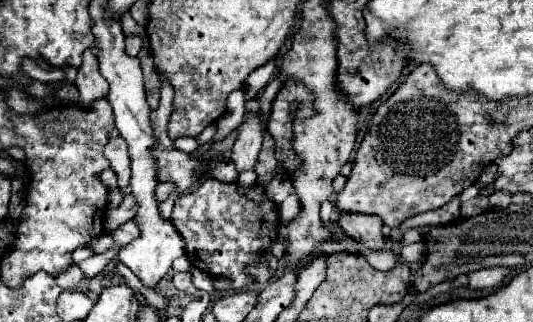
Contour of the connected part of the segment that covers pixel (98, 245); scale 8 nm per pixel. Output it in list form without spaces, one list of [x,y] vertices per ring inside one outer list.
[[[103,233],[97,236],[95,240],[91,241],[91,245],[96,254],[101,254],[101,252],[109,250],[109,248],[111,248],[111,246],[113,245],[113,243],[114,243],[113,238],[111,238],[111,235],[109,235],[108,233]]]

